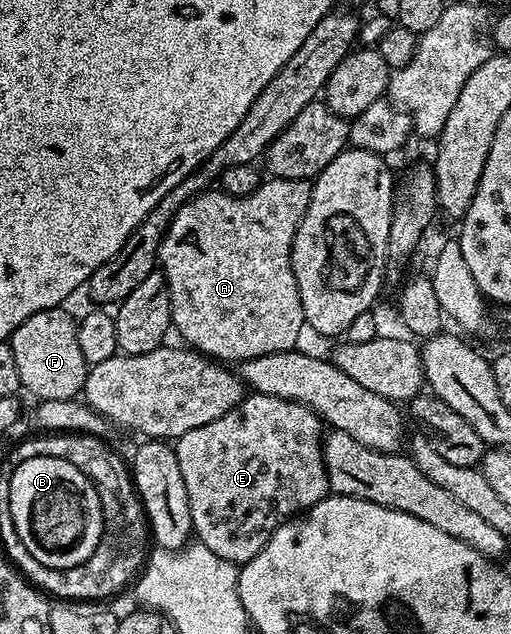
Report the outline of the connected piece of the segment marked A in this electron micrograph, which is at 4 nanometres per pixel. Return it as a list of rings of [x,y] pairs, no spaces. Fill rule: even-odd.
[[[266,178],[259,188],[247,196],[229,196],[227,192],[221,190],[207,190],[199,192],[193,196],[172,218],[168,230],[162,239],[162,245],[158,251],[158,264],[160,270],[166,275],[168,290],[170,291],[170,305],[172,314],[170,315],[173,327],[178,328],[178,332],[183,336],[185,343],[191,349],[197,350],[203,356],[209,356],[219,362],[241,362],[260,358],[264,354],[276,354],[277,352],[292,352],[299,347],[298,339],[304,333],[304,310],[300,306],[300,290],[296,286],[296,274],[292,270],[292,242],[304,214],[308,210],[310,201],[311,181],[293,180],[292,178]]]

